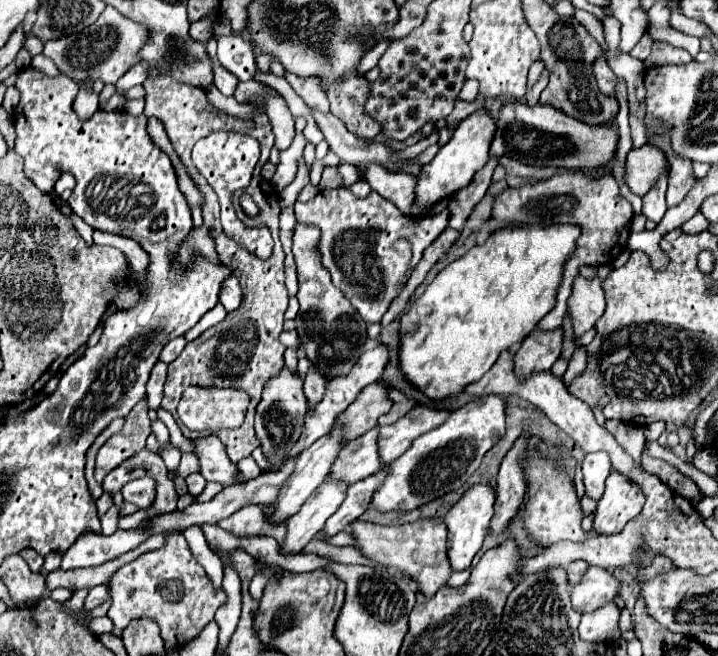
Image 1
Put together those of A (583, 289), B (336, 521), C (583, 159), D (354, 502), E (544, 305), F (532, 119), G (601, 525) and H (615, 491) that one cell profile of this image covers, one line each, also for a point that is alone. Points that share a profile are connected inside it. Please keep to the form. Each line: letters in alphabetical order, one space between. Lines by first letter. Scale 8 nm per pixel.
A
B D
C F
E
G H

